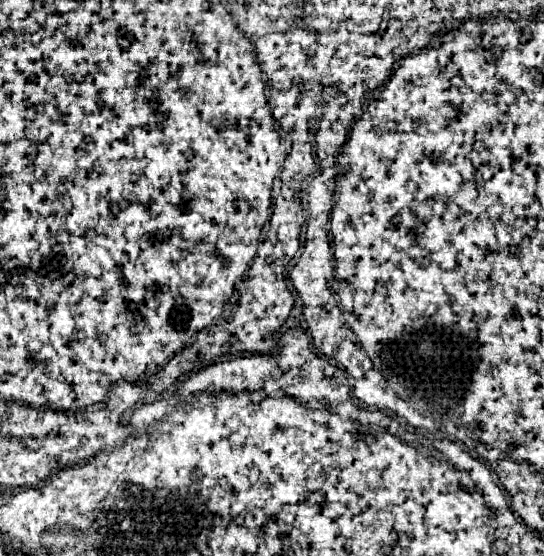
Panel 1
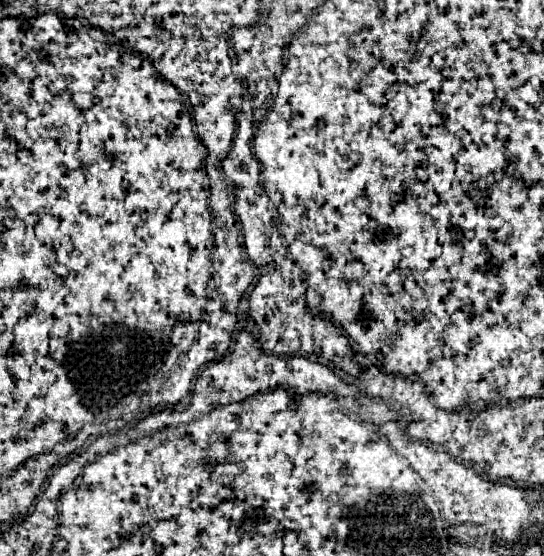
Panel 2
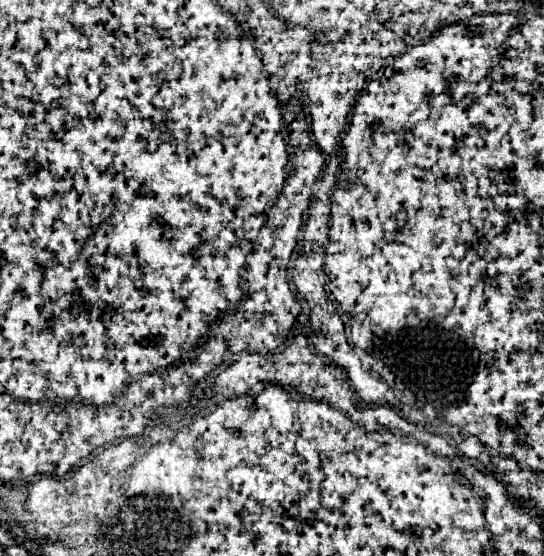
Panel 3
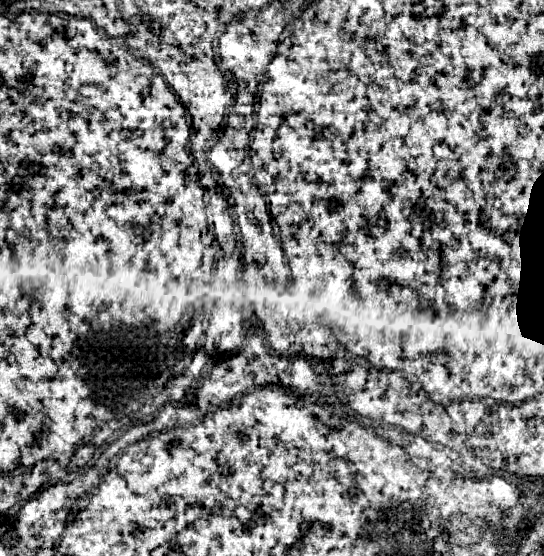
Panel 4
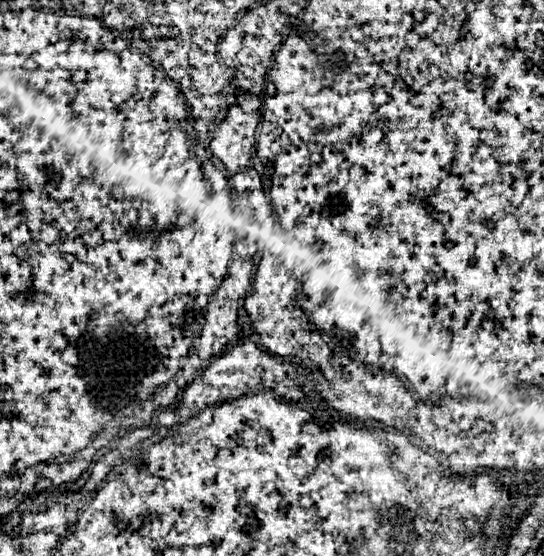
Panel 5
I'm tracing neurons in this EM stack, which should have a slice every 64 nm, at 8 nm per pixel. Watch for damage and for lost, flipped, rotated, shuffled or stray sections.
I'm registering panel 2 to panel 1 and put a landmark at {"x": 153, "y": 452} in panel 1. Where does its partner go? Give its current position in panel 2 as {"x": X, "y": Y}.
{"x": 390, "y": 452}

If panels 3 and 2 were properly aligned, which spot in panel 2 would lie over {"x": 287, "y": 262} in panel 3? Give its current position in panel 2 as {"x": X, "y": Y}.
{"x": 256, "y": 262}

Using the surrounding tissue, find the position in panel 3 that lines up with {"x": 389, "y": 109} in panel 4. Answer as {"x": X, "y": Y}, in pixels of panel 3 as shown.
{"x": 145, "y": 110}

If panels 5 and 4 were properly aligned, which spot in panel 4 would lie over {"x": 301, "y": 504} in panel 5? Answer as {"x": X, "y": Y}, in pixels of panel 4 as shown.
{"x": 305, "y": 502}

